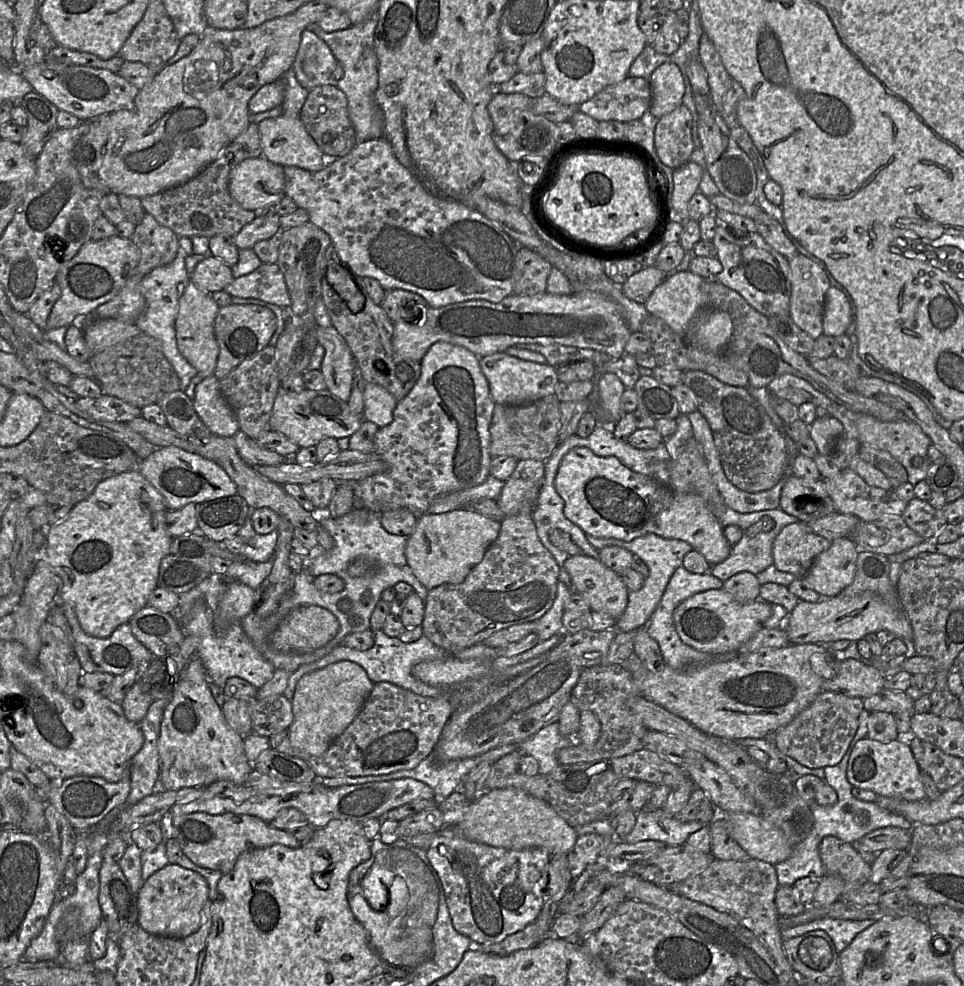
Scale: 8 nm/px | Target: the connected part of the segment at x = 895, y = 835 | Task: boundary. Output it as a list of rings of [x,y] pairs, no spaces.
[[[888,826],[878,828],[851,843],[859,853],[879,853],[884,849],[905,850],[911,843],[912,829]]]

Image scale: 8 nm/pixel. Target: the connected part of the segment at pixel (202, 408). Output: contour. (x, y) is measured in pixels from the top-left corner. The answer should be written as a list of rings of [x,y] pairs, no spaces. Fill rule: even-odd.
[[[208,376],[195,388],[192,400],[195,411],[213,435],[234,437],[239,431],[236,414],[219,390],[220,380]]]

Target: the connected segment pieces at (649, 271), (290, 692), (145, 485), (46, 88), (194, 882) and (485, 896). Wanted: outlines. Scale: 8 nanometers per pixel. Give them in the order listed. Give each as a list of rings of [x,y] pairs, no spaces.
[[[655,266],[643,268],[622,284],[622,292],[628,299],[644,304],[668,274]]]
[[[382,629],[373,630],[373,632],[375,643],[368,650],[359,651],[341,644],[335,647],[330,653],[328,653],[321,659],[300,666],[296,671],[291,673],[283,695],[285,695],[285,697],[287,697],[288,699],[292,700],[296,690],[296,685],[304,675],[324,668],[330,664],[347,660],[355,662],[362,666],[373,683],[385,681],[425,697],[444,696],[448,699],[451,698],[449,695],[444,694],[448,693],[448,687],[450,686],[429,685],[415,678],[412,674],[412,668],[416,664],[426,660],[444,659],[449,655],[446,654],[446,652],[442,648],[434,645],[423,634],[423,630],[422,636],[418,640],[411,643],[404,643],[399,639],[399,637],[390,637],[386,635]]]
[[[136,468],[100,482],[87,499],[75,505],[64,519],[46,529],[46,547],[40,549],[39,555],[42,554],[42,558],[51,571],[61,578],[62,585],[59,589],[58,599],[74,609],[81,628],[87,634],[98,638],[108,638],[120,625],[128,623],[137,612],[147,606],[152,592],[158,587],[161,561],[168,554],[173,541],[166,526],[168,511],[163,496]]]
[[[48,52],[46,53],[44,63],[25,68],[20,71],[20,74],[33,86],[34,91],[47,98],[59,111],[64,110],[69,112],[81,121],[93,120],[110,112],[131,109],[134,106],[135,97],[139,92],[138,88],[122,78],[118,73],[113,73],[107,69],[63,64],[62,62],[48,60]]]
[[[167,864],[152,874],[137,893],[138,925],[153,935],[188,937],[201,925],[202,911],[209,899],[208,895],[208,883],[203,876],[180,865]]]
[[[445,825],[440,831],[435,833],[432,844],[430,848],[426,851],[426,856],[430,861],[432,867],[436,871],[442,884],[447,908],[451,917],[453,927],[458,933],[467,936],[474,943],[475,946],[498,943],[503,941],[507,936],[512,935],[520,930],[523,930],[527,925],[536,921],[543,908],[548,891],[548,882],[550,878],[551,867],[551,854],[545,849],[529,848],[522,850],[514,850],[508,848],[494,847],[466,839],[465,837],[454,833],[451,827]]]

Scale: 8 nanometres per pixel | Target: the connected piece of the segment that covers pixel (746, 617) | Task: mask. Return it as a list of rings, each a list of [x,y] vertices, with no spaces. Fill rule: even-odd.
[[[723,588],[696,593],[682,601],[674,610],[673,620],[681,640],[703,652],[729,652],[763,628],[771,615],[771,604],[762,599],[743,604]]]

